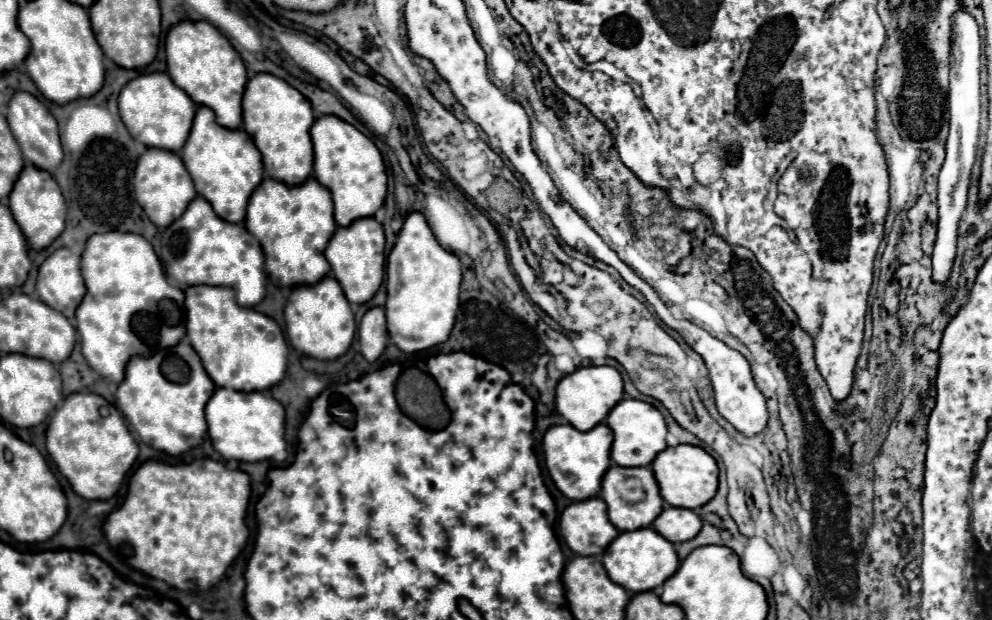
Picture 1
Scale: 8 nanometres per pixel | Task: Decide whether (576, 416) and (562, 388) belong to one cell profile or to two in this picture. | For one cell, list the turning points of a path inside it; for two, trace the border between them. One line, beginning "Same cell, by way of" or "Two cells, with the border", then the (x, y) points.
Same cell, by way of (564, 404)

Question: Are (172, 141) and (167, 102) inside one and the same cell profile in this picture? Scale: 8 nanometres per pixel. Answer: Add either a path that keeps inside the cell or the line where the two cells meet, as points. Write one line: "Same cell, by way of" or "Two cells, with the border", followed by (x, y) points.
Same cell, by way of (186, 114)

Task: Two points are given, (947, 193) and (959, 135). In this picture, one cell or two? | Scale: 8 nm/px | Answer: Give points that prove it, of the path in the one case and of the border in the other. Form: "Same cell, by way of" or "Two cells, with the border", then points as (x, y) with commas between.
Same cell, by way of (955, 143)

